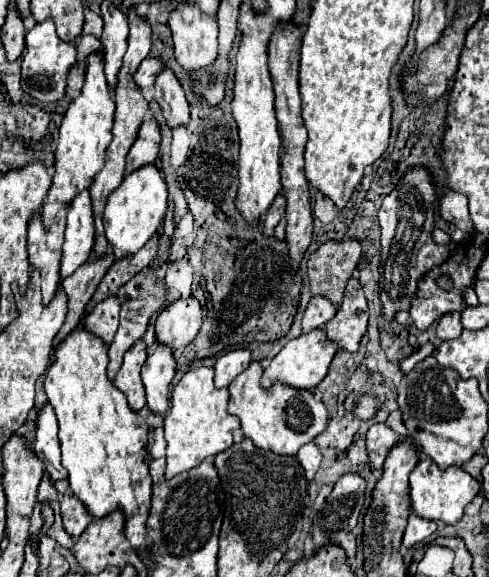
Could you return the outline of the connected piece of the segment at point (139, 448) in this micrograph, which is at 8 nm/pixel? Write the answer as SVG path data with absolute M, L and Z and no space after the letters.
M75 328L55 350L55 362L49 366L47 376L45 376L45 394L47 394L47 404L43 404L43 410L37 414L37 434L33 442L35 454L41 458L45 464L45 470L53 480L63 480L67 478L69 472L69 484L73 494L87 506L87 510L101 518L111 514L113 510L121 508L125 512L125 534L131 542L131 546L139 552L149 546L149 538L145 532L145 520L149 514L149 502L151 502L151 476L147 470L147 424L141 416L137 416L129 404L127 398L115 388L115 384L107 378L105 368L107 368L107 350L109 346L103 346L95 334L87 332L85 328L79 330Z

